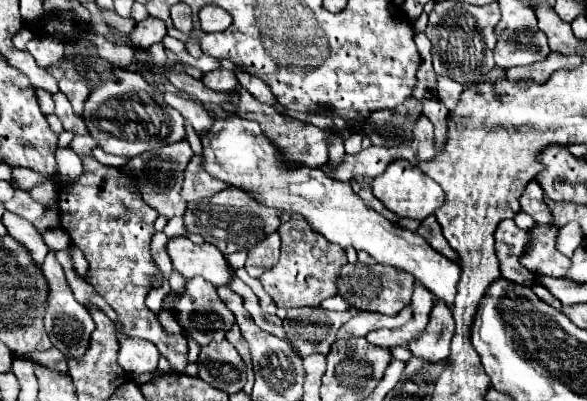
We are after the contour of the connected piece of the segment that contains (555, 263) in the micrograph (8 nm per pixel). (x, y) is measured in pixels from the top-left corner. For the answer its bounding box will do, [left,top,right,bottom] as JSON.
[522,226,570,278]

